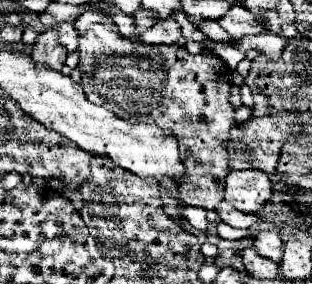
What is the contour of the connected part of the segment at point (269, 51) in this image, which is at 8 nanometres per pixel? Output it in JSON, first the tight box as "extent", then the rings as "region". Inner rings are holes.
{"extent":[235,32,289,60],"region":[[[263,32],[259,36],[247,36],[247,38],[239,40],[239,42],[235,42],[235,48],[241,50],[243,54],[247,54],[253,48],[253,50],[265,54],[271,60],[279,60],[283,48],[287,46],[287,42],[289,42],[287,38],[281,38],[281,36],[273,34],[273,32]]]}

